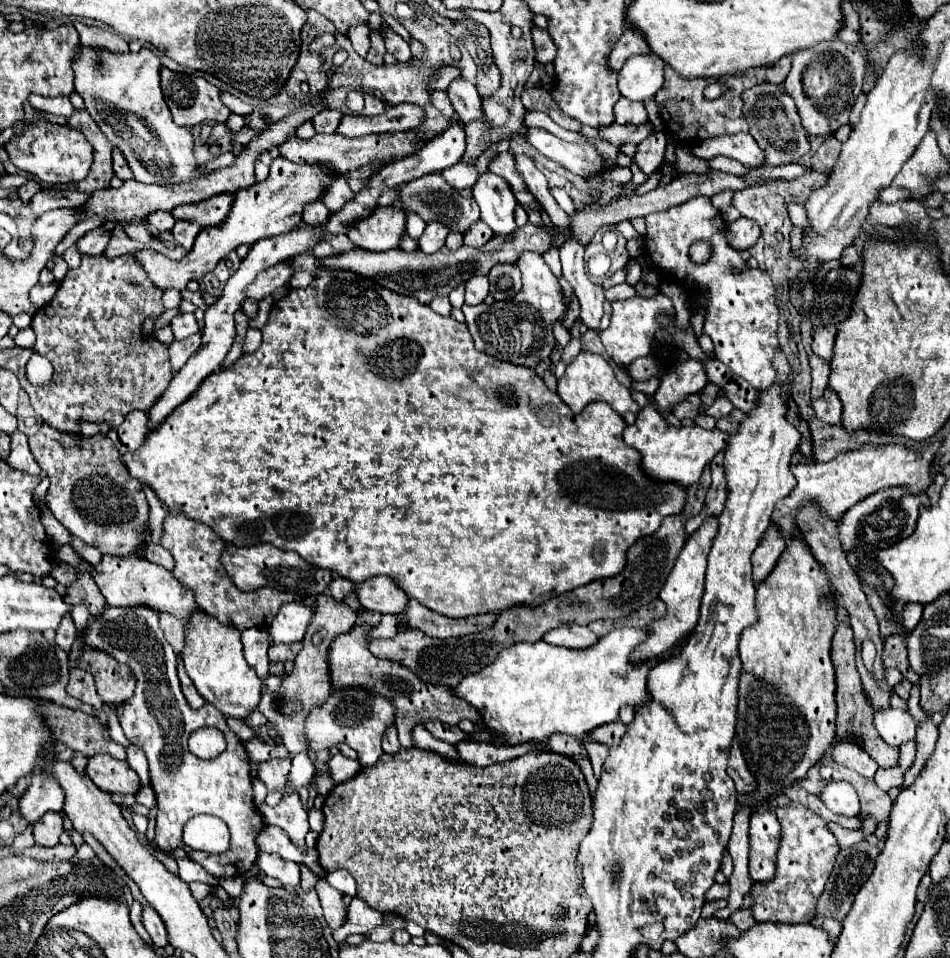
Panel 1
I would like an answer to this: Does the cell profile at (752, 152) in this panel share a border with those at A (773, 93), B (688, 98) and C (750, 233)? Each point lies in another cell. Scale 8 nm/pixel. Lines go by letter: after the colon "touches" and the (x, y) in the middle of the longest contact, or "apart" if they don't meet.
A: touches (759, 147)
B: touches (717, 136)
C: apart

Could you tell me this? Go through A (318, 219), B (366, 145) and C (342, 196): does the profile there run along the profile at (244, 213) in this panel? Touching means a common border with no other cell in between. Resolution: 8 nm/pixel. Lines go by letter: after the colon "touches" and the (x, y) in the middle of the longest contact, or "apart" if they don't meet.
A: touches (304, 207)
B: touches (310, 163)
C: touches (327, 186)

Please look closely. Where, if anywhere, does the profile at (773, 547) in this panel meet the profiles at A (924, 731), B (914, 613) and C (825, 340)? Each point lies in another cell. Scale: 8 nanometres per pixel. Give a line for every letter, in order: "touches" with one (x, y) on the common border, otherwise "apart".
A: apart
B: apart
C: apart

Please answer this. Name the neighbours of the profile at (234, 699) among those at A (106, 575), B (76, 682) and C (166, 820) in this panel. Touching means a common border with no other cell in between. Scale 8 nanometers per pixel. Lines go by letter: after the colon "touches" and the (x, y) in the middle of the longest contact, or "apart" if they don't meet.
A: touches (191, 616)
B: apart
C: touches (216, 708)

